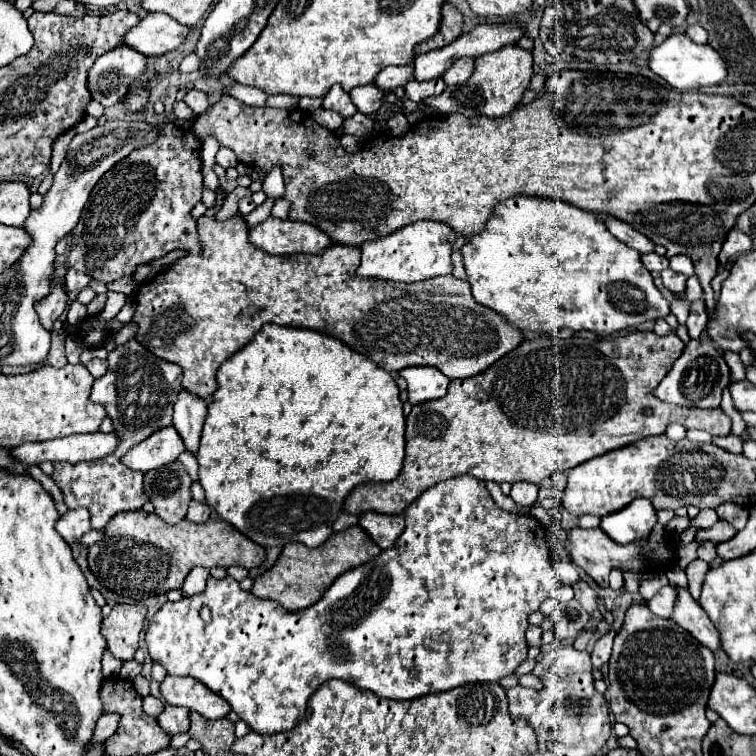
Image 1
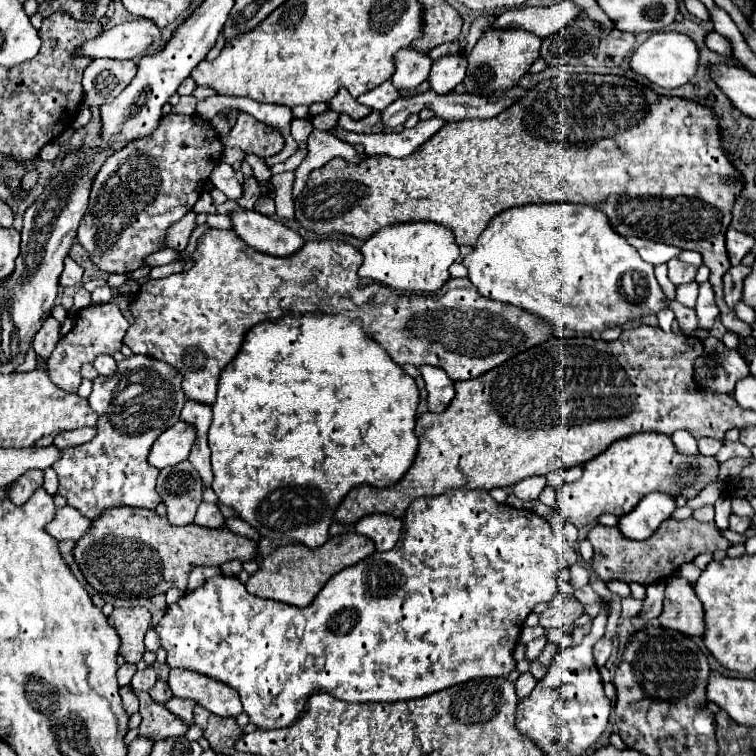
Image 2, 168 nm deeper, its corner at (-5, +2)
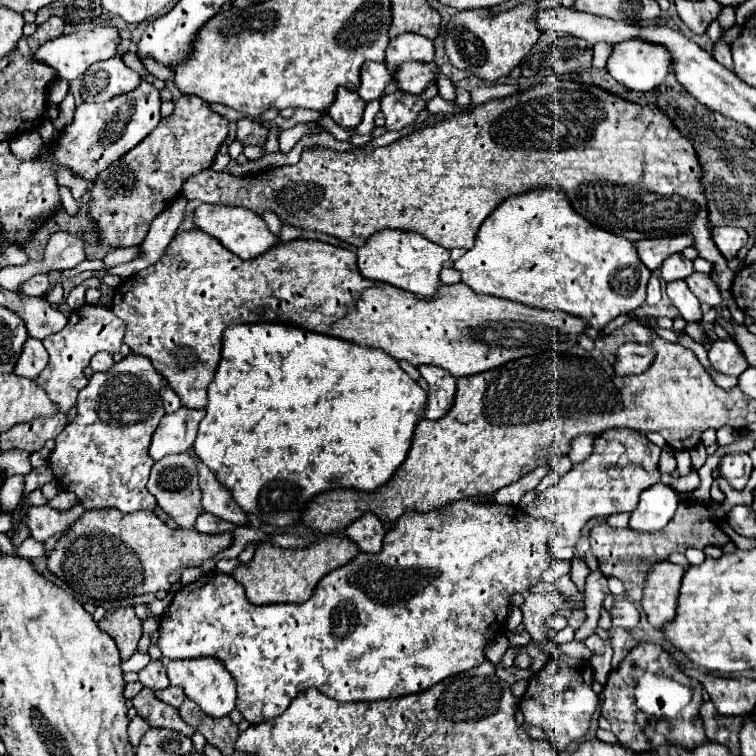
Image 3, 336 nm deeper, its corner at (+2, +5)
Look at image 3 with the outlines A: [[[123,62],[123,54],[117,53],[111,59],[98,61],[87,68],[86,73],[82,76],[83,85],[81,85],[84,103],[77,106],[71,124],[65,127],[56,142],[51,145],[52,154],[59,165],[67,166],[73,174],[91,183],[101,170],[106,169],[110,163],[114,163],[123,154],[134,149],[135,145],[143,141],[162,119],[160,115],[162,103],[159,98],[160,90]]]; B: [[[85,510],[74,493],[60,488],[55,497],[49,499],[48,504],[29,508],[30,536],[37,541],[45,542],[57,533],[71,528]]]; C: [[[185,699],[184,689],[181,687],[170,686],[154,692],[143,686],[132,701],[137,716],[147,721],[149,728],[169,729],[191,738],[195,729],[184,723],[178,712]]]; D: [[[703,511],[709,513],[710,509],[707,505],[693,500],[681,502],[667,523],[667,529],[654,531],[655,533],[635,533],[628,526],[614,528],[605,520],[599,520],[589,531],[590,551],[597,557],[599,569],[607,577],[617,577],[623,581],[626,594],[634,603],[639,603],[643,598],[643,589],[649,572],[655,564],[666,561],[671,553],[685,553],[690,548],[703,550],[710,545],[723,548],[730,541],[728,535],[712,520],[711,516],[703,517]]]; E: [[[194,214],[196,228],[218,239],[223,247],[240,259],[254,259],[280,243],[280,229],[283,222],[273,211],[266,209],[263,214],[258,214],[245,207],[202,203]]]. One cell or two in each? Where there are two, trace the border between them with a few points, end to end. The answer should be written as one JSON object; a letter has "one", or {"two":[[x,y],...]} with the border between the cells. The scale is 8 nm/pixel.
{"A":{"two":[[140,77],[135,88],[120,92],[102,102],[84,102]]},"B":{"two":[[78,502],[66,509],[55,508],[47,504]]},"C":{"two":[[155,692],[154,694],[160,700],[177,710]]},"D":"one","E":{"two":[[262,214],[261,216],[266,226],[279,237]]}}

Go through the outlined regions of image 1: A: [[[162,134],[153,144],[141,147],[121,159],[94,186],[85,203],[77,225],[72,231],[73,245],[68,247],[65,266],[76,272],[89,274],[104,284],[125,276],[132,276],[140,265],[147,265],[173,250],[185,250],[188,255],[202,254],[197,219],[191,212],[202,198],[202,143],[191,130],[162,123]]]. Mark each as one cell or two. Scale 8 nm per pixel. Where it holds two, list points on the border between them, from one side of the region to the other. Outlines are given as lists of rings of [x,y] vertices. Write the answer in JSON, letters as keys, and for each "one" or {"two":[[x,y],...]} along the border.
{"A":"one"}

